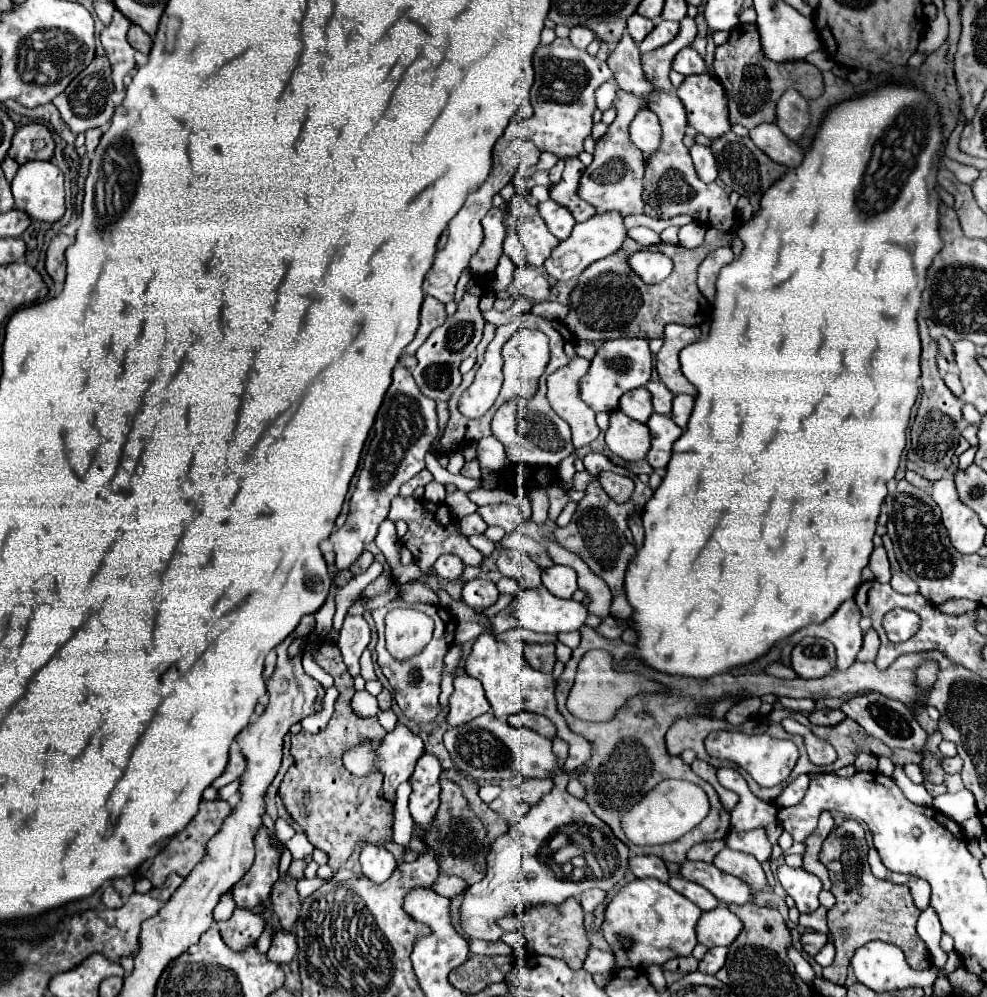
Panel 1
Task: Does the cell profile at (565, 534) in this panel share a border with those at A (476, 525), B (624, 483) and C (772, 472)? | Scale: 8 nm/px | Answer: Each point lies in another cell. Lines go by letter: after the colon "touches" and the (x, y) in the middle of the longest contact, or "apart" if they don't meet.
A: apart
B: touches (621, 475)
C: touches (625, 587)

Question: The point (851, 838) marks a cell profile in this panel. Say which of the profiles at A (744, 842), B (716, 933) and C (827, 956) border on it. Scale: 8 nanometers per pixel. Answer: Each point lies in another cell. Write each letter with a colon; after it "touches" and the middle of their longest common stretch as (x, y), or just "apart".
A: apart
B: apart
C: touches (834, 953)

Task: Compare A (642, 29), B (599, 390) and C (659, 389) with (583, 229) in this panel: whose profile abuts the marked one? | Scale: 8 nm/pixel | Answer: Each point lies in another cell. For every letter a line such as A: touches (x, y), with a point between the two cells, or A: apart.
A: apart
B: apart
C: apart

